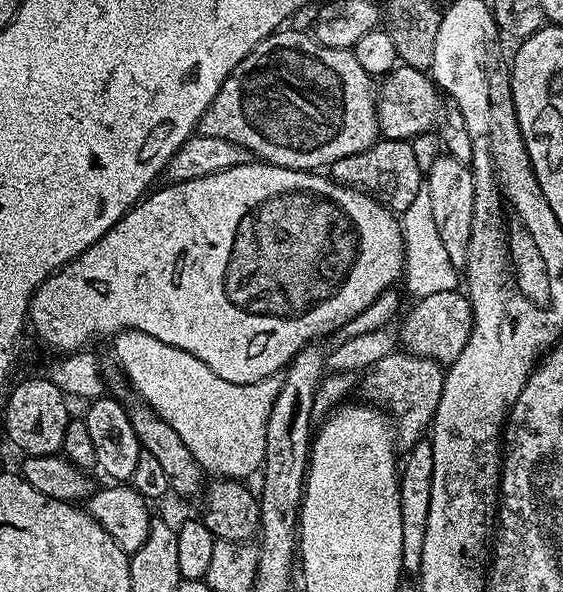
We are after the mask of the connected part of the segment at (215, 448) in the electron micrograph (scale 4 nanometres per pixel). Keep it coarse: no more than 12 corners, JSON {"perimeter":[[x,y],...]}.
{"perimeter":[[133,328],[116,360],[205,473],[261,471],[283,375],[235,384]]}

